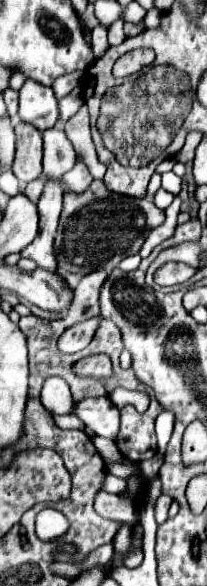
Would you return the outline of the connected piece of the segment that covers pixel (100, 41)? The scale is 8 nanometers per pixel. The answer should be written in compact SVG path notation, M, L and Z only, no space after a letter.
M100 25L96 29L92 29L92 51L94 57L102 57L108 51L108 41L106 41L106 29L100 29Z

